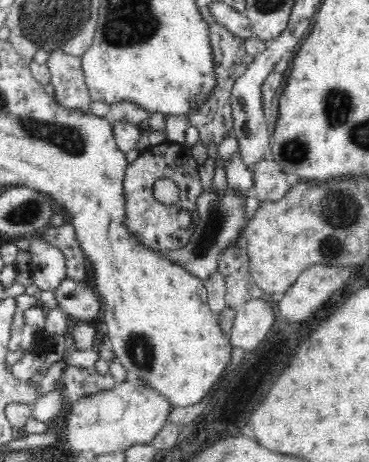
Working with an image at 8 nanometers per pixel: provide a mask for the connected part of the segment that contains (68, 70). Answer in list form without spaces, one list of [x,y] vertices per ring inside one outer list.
[[[57,50],[49,54],[46,65],[50,72],[50,83],[55,90],[55,101],[68,111],[89,114],[93,101],[84,78],[81,57]]]

